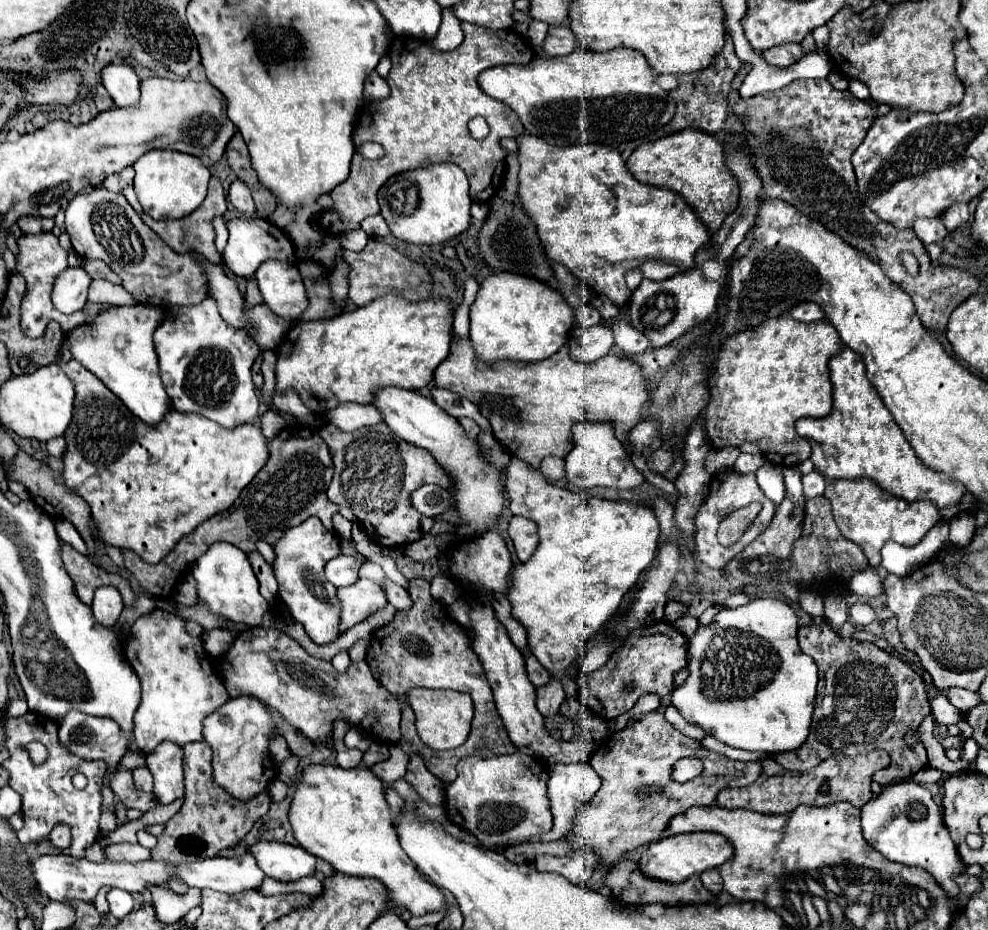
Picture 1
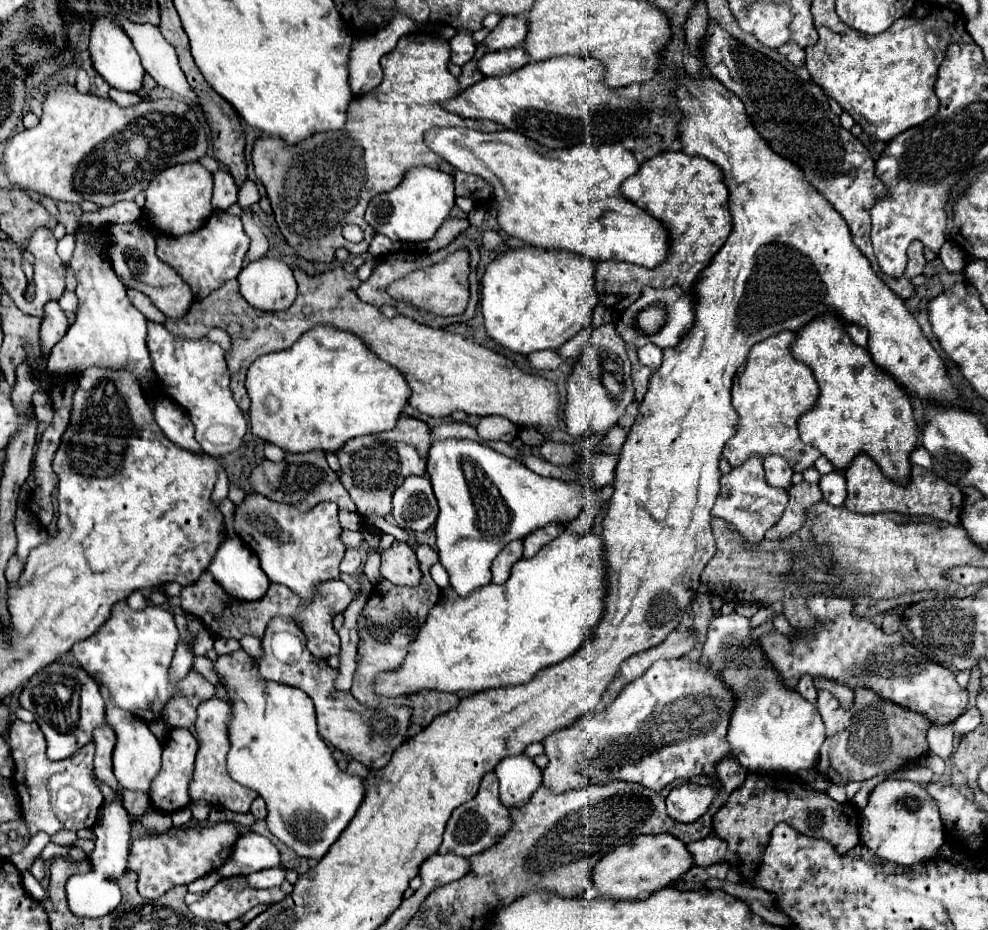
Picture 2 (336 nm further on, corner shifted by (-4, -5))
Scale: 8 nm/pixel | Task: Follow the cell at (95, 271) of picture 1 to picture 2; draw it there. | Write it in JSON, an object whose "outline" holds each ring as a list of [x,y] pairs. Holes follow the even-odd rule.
{"outline":[[[128,290],[128,296],[130,296],[130,300],[132,300],[132,304],[148,318],[148,320],[152,320],[152,322],[160,322],[160,324],[164,324],[164,320],[166,320],[166,316],[148,300],[148,296],[144,296],[142,292],[138,292],[138,290]]]}

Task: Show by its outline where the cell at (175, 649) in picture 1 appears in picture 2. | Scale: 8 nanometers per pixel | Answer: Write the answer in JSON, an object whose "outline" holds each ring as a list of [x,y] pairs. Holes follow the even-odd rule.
{"outline":[[[126,600],[112,606],[110,620],[90,638],[72,646],[76,662],[106,688],[114,704],[136,718],[146,722],[160,718],[164,704],[178,688],[168,682],[168,668],[176,650],[178,630],[174,616],[158,606],[148,606],[142,612],[134,612]]]}

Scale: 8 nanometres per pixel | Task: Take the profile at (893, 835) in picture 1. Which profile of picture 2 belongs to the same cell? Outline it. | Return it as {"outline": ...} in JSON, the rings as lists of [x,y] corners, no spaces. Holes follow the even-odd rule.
{"outline":[[[884,780],[872,790],[866,808],[860,812],[860,842],[876,856],[904,866],[934,858],[944,844],[944,826],[936,802],[910,780]]]}

